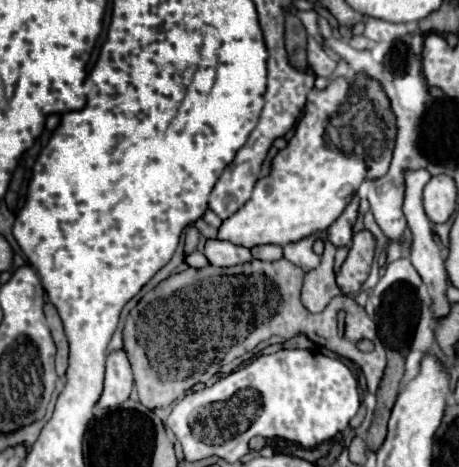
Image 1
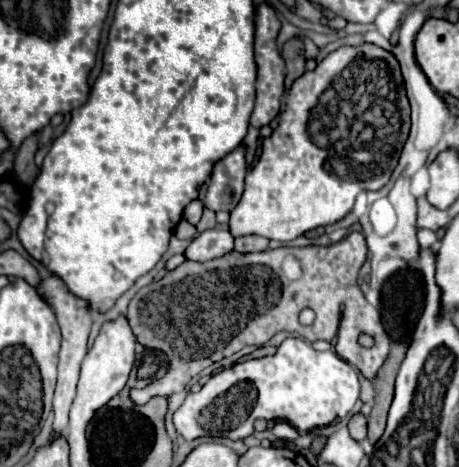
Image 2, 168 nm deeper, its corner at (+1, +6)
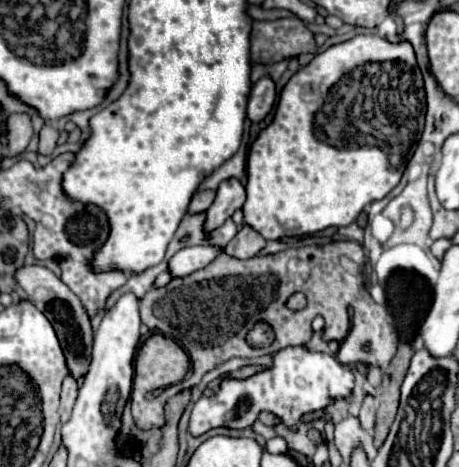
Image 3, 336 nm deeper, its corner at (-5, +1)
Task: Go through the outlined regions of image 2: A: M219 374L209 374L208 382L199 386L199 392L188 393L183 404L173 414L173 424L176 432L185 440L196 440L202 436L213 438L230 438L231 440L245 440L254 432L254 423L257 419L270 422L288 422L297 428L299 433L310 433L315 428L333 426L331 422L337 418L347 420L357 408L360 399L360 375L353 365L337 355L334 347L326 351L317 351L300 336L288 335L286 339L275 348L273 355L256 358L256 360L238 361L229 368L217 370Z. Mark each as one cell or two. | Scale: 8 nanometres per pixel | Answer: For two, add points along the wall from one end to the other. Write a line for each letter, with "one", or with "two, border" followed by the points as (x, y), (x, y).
A: one

